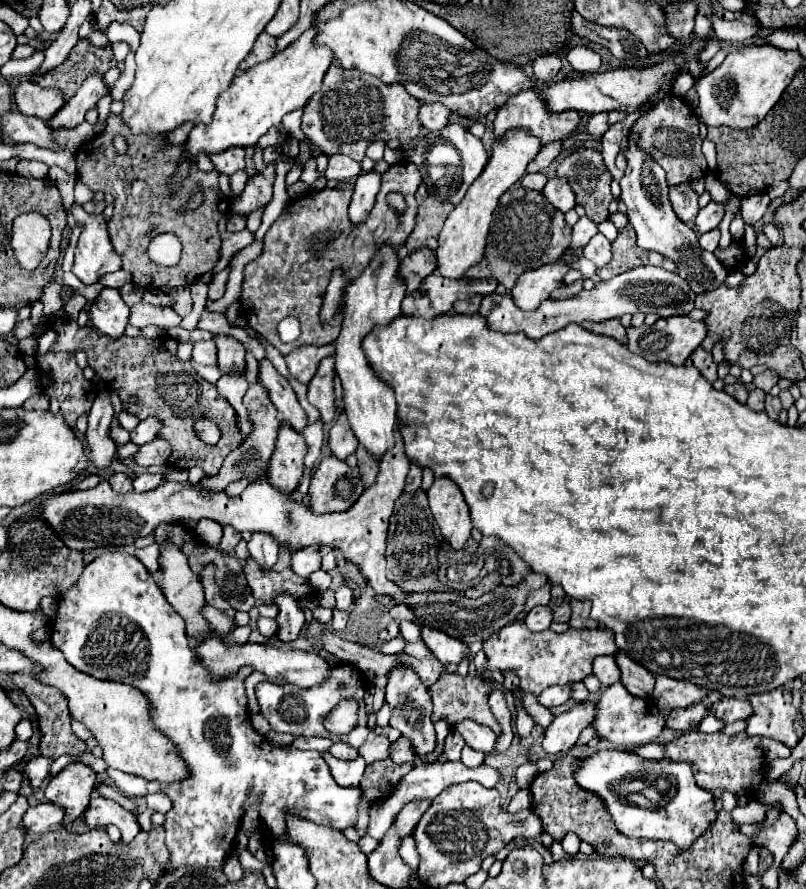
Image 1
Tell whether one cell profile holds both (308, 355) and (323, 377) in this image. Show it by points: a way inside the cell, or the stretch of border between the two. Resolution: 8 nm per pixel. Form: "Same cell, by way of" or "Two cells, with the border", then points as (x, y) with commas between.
Two cells, with the border (307, 385), (312, 380), (312, 377), (314, 377), (314, 375), (316, 374), (320, 361), (323, 361), (326, 357), (333, 356)

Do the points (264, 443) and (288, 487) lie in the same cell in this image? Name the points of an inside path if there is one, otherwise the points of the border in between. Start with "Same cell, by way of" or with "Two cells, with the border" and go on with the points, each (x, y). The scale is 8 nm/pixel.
Two cells, with the border (269, 480), (269, 472), (271, 470), (271, 458), (275, 451), (275, 442), (278, 436), (278, 429), (281, 427), (281, 422)

